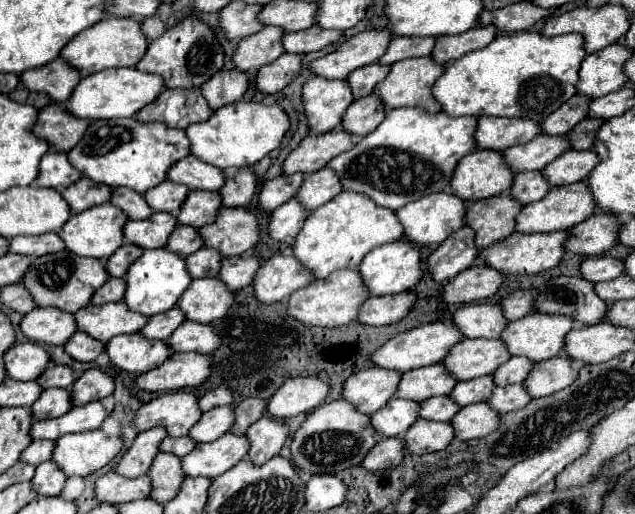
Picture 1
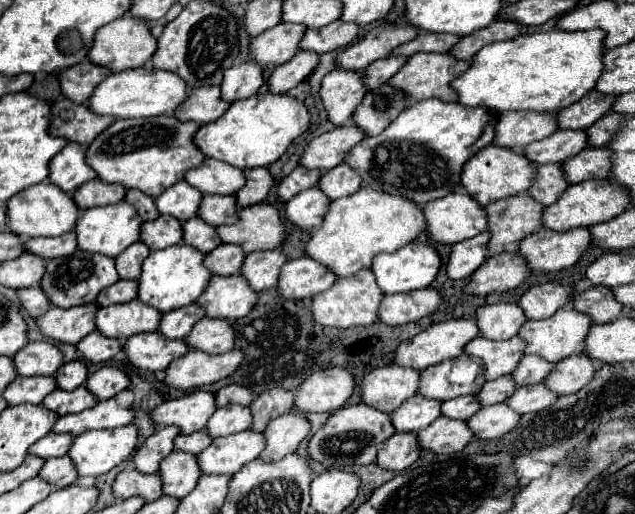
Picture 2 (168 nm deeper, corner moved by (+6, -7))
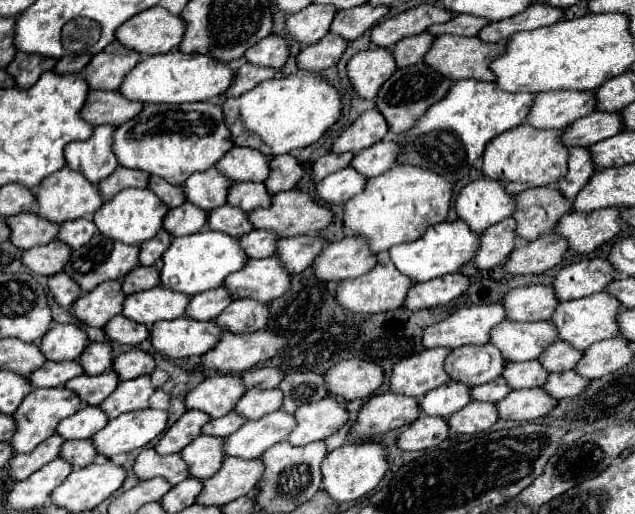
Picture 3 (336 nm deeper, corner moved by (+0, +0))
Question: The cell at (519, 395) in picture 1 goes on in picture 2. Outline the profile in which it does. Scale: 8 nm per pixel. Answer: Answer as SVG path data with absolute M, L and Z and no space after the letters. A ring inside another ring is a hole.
M538 383L538 385L518 387L514 391L514 395L510 395L510 399L506 399L506 405L512 407L512 411L524 415L524 413L532 413L532 411L542 411L542 409L550 407L556 399L558 399L556 393L548 391L542 383Z

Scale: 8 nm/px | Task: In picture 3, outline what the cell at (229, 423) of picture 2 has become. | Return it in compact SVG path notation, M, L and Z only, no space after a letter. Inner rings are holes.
M252 388L240 398L240 402L236 404L234 410L240 412L246 420L258 420L258 418L282 408L282 400L284 400L284 392L280 392L278 388L274 388L274 390Z

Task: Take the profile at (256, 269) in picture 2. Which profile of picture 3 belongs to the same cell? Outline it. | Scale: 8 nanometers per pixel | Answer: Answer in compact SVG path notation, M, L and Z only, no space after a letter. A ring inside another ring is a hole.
M294 236L294 238L282 238L278 242L276 256L286 264L288 272L296 274L314 264L314 260L320 256L324 248L324 238L320 236Z

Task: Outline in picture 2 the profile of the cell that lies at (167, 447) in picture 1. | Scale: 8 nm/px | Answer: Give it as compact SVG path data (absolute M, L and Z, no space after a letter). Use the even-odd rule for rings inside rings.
M196 431L192 435L178 435L174 439L174 449L178 451L186 451L186 453L192 453L192 455L198 455L202 449L206 449L210 445L210 437L206 435L206 431Z

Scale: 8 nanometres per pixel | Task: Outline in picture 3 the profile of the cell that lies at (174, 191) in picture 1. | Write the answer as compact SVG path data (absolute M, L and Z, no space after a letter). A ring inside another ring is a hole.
M216 168L192 174L184 182L186 200L190 200L192 204L196 204L204 210L214 210L214 208L226 204L228 188L232 188L232 180L228 180Z

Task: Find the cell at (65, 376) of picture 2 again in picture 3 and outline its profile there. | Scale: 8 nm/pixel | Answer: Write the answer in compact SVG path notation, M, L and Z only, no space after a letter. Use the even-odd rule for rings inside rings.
M90 342L88 348L82 352L80 362L84 366L86 374L102 374L112 368L112 346L108 342Z

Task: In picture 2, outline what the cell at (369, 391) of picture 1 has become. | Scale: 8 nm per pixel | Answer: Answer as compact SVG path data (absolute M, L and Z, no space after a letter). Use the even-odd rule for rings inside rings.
M386 365L370 371L360 383L362 403L384 413L392 413L400 403L416 395L418 369Z

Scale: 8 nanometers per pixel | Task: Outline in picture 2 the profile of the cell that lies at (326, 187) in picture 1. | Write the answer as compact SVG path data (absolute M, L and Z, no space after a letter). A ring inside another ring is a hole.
M342 163L342 165L322 173L322 179L318 181L318 189L330 201L334 201L338 197L346 197L346 195L356 193L360 189L360 179L354 169L350 169L346 163Z

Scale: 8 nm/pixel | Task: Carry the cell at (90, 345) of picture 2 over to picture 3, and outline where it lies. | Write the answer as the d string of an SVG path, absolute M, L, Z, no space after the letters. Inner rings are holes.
M114 316L108 324L106 324L106 334L110 336L110 340L118 340L120 344L132 344L138 346L140 342L150 338L150 330L148 326L140 326L134 320L128 320L126 316Z

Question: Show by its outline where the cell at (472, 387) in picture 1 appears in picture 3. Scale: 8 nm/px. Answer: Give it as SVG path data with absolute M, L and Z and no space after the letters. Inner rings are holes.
M528 360L528 362L508 362L502 376L508 380L508 384L514 390L520 388L538 388L548 380L548 370L542 368L538 360Z

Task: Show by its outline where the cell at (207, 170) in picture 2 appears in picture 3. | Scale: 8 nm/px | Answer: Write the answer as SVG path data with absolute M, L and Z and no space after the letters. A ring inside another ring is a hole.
M234 146L216 168L232 182L264 182L270 176L270 158L254 148Z

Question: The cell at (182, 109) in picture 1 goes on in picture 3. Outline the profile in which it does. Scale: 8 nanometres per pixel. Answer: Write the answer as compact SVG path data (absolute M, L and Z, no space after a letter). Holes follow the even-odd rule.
M244 62L240 68L236 68L236 78L234 78L234 84L226 90L226 98L240 96L240 94L252 90L256 84L270 80L278 74L280 74L280 70L276 70L276 68L260 68L260 66Z

